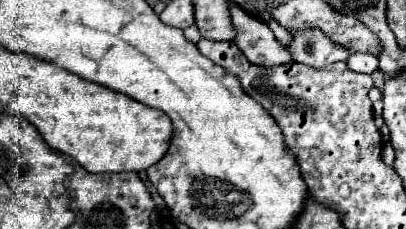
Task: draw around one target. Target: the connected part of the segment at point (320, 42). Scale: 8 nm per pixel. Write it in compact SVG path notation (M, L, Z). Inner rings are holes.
M317 29L295 31L291 45L287 45L287 51L293 61L315 69L327 67L335 61L347 61L351 55L349 49L333 43L331 39L325 39L325 35Z

